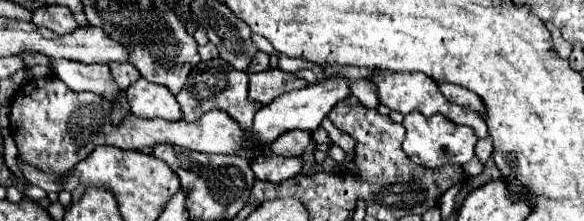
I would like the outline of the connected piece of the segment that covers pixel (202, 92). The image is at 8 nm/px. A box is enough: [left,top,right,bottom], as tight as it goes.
[177,58,261,128]

